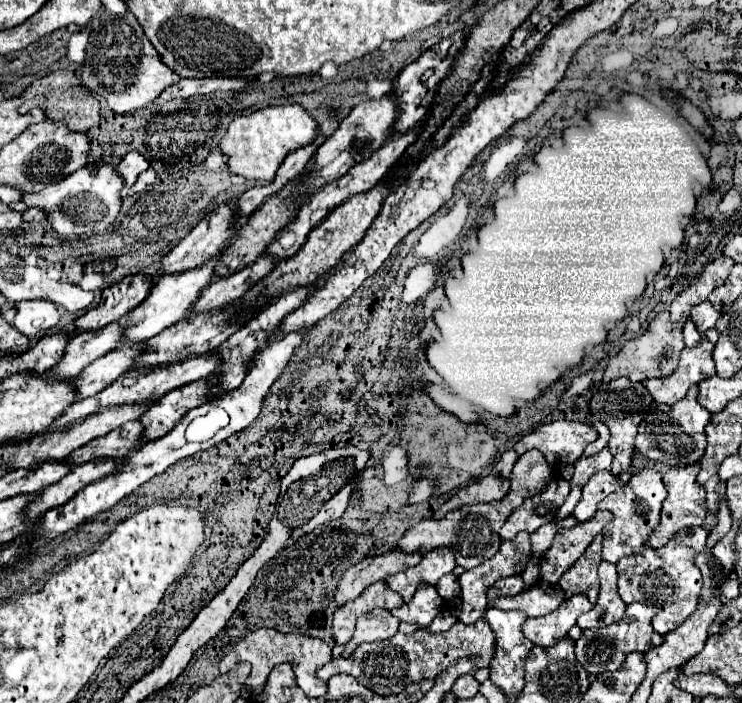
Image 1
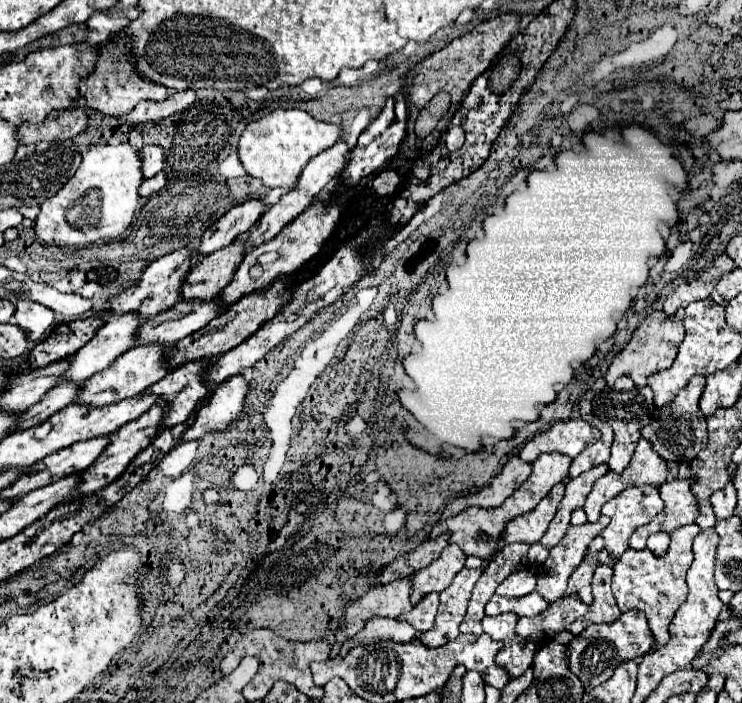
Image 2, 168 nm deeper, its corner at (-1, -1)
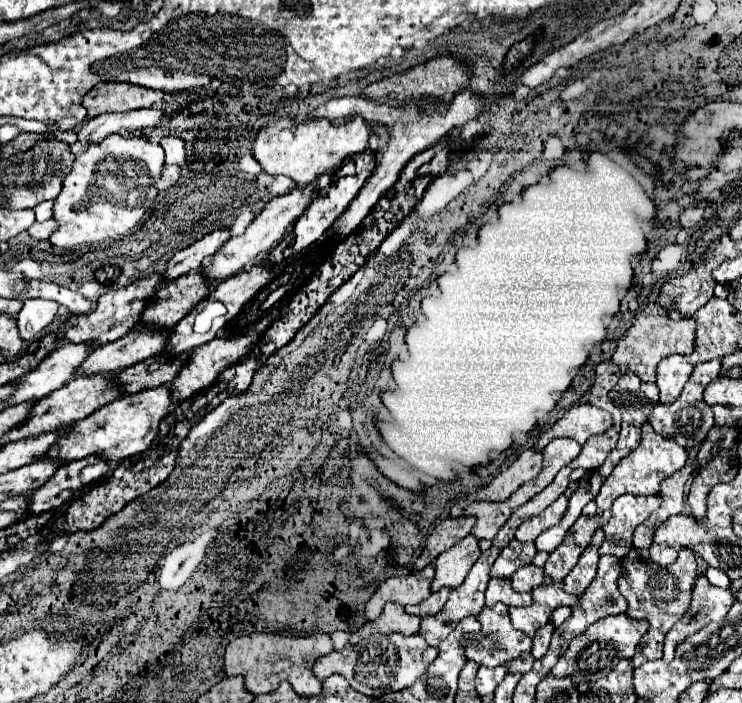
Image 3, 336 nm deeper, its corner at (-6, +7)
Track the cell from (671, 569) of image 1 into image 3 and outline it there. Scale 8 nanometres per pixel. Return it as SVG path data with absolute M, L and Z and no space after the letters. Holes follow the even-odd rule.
M633 548L623 558L623 572L619 576L619 590L629 602L627 616L649 622L649 632L637 644L635 656L631 660L633 668L637 668L639 664L643 664L647 660L657 660L663 656L665 634L675 626L675 622L679 622L683 618L683 612L687 612L687 608L691 604L691 588L695 586L697 574L699 572L697 572L695 554L687 548L681 550L679 558L669 566L657 566L649 558L649 550Z

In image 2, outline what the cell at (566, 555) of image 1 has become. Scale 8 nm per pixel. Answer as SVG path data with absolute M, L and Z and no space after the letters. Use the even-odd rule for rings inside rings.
M590 522L582 526L570 526L560 544L550 550L548 560L542 564L544 574L538 574L538 586L536 586L536 590L548 602L554 602L564 596L570 574L582 562L590 540L596 538L600 532L602 532L600 524L590 524Z

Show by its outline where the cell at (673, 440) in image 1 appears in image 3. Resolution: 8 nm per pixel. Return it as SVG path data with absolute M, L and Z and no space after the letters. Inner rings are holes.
M721 358L697 364L695 372L689 376L679 398L671 404L657 404L653 408L653 412L649 416L649 424L653 426L653 430L667 436L667 438L675 438L685 448L699 446L707 438L707 432L713 428L713 412L711 412L709 404L705 404L705 400L703 400L703 390L711 380L717 378L719 370L721 370Z

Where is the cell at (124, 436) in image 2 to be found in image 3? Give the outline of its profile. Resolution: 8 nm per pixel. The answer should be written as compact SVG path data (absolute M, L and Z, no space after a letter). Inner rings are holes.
M99 456L63 464L51 476L51 480L31 492L31 514L43 514L61 508L65 502L75 498L81 488L87 488L103 476L111 476L111 472L111 466Z

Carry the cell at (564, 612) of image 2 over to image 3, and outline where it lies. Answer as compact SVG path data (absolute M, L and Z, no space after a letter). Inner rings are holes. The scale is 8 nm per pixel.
M549 584L531 590L533 602L531 606L515 608L509 606L509 618L517 630L527 636L535 636L537 628L545 626L551 618L551 612L559 606L575 606L579 602L577 596L571 596L563 590L563 584Z

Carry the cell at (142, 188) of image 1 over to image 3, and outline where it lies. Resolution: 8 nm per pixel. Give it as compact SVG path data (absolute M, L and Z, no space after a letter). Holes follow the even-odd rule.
M165 166L162 171L161 178L155 183L155 187L159 191L165 191L177 183L177 180L180 178L180 175L181 168L179 166Z

